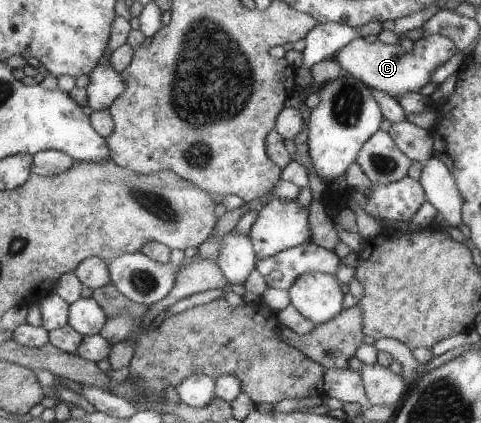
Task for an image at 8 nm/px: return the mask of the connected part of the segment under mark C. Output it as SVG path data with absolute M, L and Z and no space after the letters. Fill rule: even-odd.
M439 34L421 37L413 42L412 52L404 52L398 43L388 45L378 39L370 43L358 36L339 48L331 58L339 64L341 70L351 74L356 80L361 80L369 88L392 95L397 100L397 96L417 92L429 82L432 68L446 62L457 51L452 40Z

